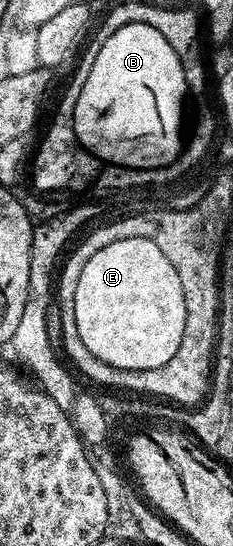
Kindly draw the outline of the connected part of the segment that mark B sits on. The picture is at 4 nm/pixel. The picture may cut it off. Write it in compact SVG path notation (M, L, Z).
M123 22L97 47L98 51L94 54L94 63L90 66L90 71L86 74L86 79L81 79L80 96L76 96L76 108L74 109L74 131L80 140L80 144L84 149L89 150L95 158L106 164L115 166L128 166L132 170L161 170L169 167L178 159L184 145L184 130L182 134L182 101L188 98L188 87L186 77L182 71L180 60L176 56L176 52L172 52L172 44L168 44L168 40L164 40L164 36L160 36L160 32L156 32L156 28L152 28L148 24L140 24L139 22Z

